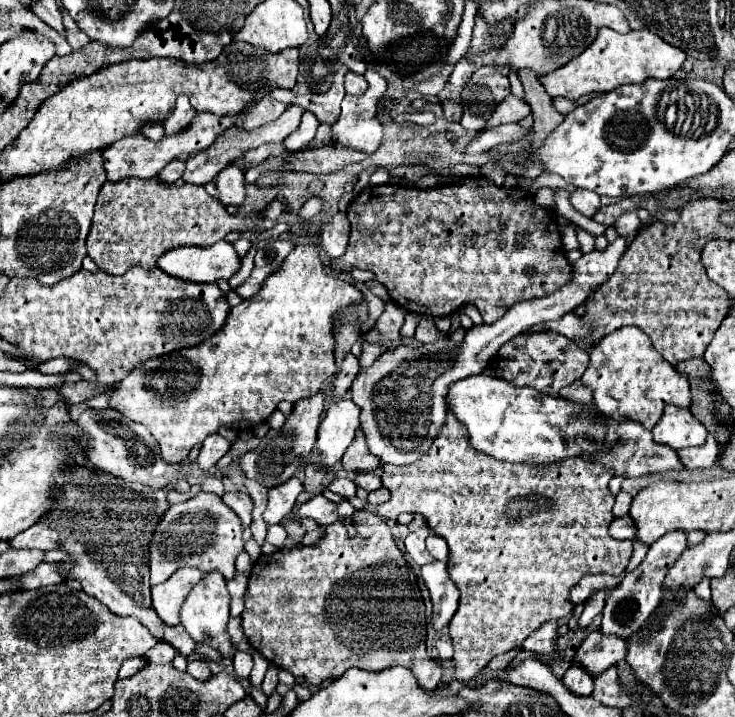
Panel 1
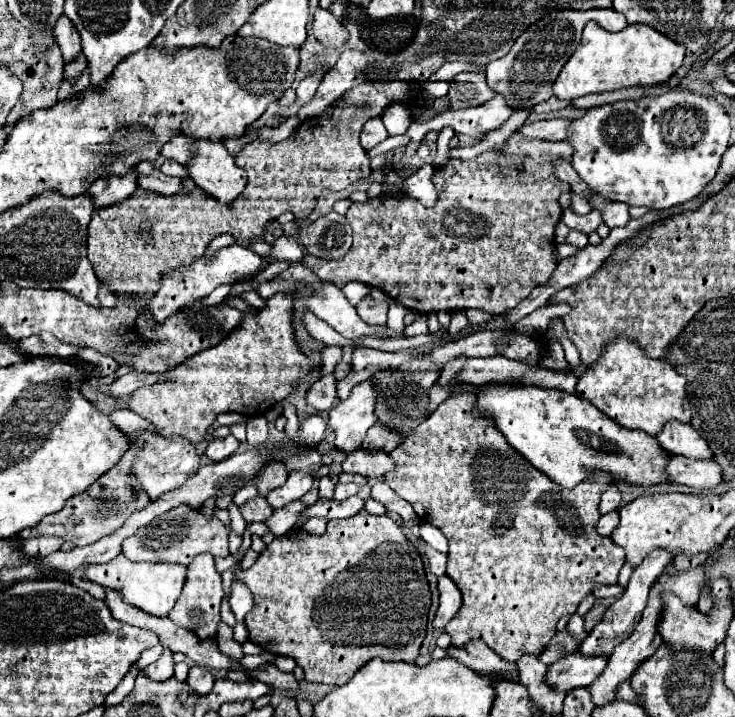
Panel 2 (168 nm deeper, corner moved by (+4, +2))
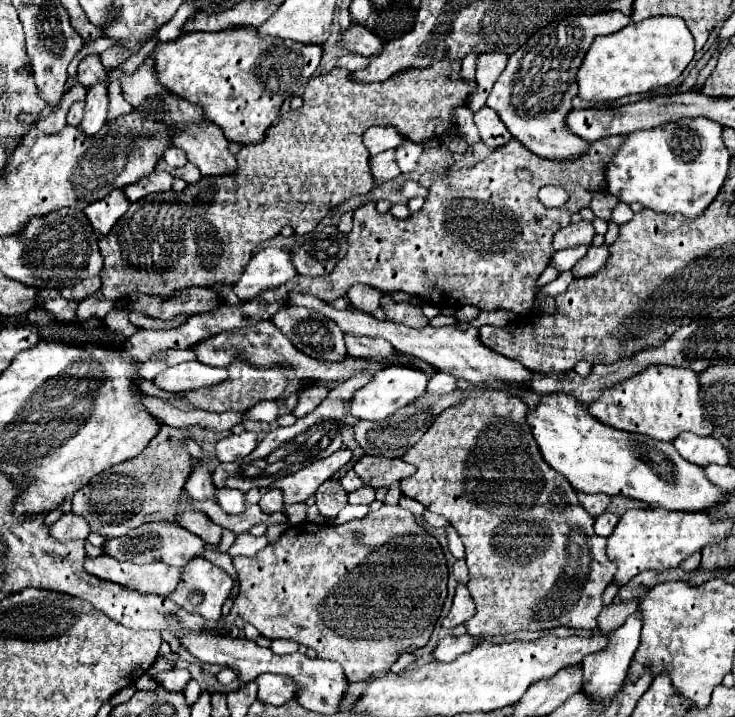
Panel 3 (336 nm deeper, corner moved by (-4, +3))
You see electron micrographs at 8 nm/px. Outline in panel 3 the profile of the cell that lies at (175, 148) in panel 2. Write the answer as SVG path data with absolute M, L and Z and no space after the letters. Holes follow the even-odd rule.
M171 146L171 148L167 148L167 152L165 152L165 156L163 156L163 160L171 166L171 168L177 168L177 166L183 166L185 162L187 162L187 158L185 158L185 152L181 150L181 148L175 148L175 146Z

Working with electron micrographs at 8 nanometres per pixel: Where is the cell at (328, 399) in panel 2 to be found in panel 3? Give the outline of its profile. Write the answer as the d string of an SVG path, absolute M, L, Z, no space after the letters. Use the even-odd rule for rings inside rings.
M311 386L311 388L305 388L305 390L299 394L299 402L297 402L293 414L295 414L297 418L309 414L313 408L317 408L317 406L323 402L323 398L325 398L327 394L329 394L329 388L327 388L327 386Z

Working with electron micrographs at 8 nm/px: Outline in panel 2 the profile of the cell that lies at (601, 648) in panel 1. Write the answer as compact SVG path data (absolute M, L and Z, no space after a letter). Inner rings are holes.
M571 653L547 669L547 685L561 693L569 693L569 689L585 687L595 681L605 665L605 657L583 657L579 653Z

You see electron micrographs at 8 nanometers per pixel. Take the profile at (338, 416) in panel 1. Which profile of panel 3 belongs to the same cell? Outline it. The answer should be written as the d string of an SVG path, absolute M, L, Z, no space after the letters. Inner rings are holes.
M387 366L377 372L375 380L371 380L367 386L359 388L349 404L349 414L357 420L387 420L393 412L409 404L411 400L419 398L427 388L427 376L423 376L419 370L407 368L407 366Z

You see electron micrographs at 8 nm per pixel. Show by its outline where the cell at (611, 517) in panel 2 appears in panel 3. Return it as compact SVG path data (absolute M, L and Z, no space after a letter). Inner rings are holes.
M607 512L607 514L599 516L599 518L595 520L595 534L599 534L599 536L609 536L609 534L613 532L613 528L617 526L617 522L619 522L619 514Z

